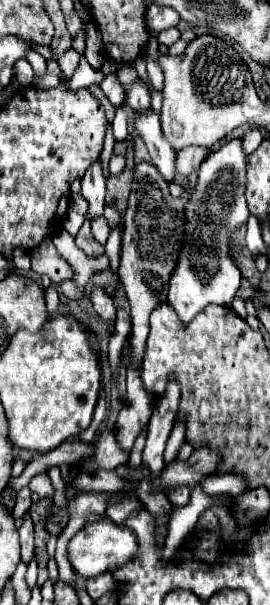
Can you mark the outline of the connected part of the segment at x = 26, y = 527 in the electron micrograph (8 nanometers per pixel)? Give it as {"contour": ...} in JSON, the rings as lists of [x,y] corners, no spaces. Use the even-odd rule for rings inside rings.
{"contour":[[[26,511],[22,515],[22,525],[20,525],[20,547],[22,547],[22,557],[24,561],[30,563],[32,559],[32,551],[34,551],[34,521],[30,511]]]}

